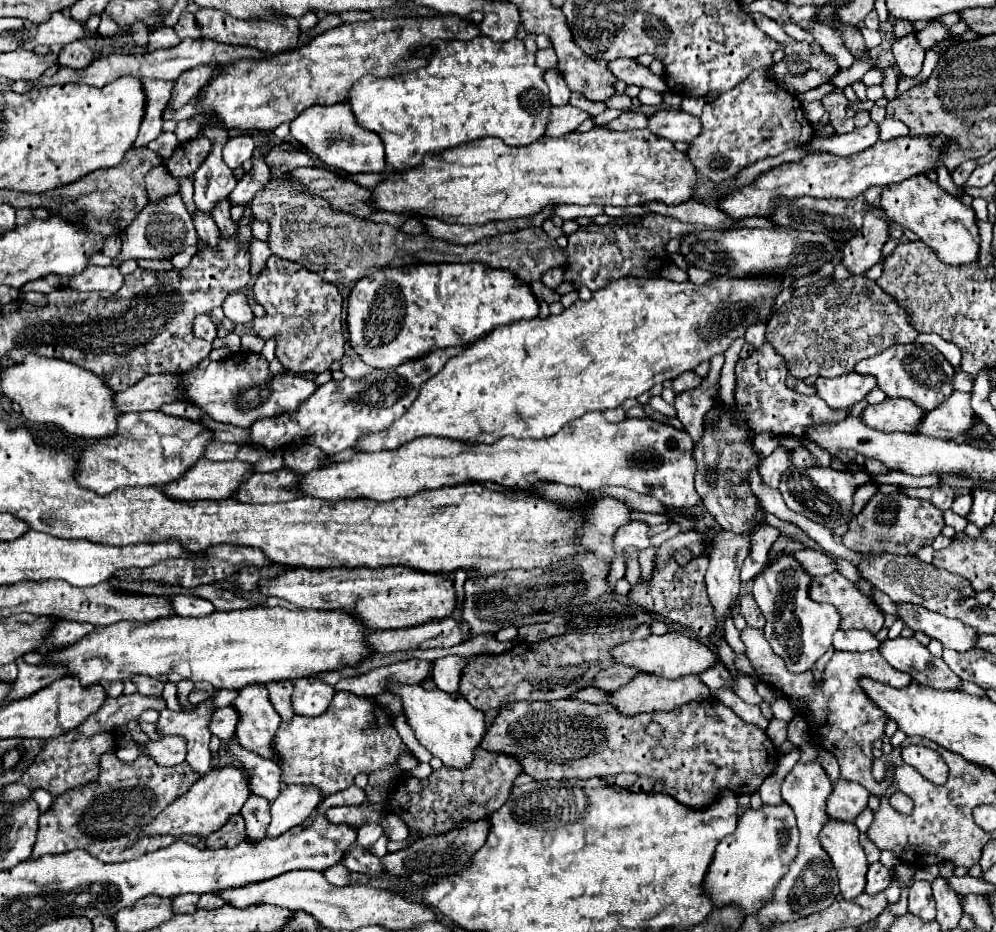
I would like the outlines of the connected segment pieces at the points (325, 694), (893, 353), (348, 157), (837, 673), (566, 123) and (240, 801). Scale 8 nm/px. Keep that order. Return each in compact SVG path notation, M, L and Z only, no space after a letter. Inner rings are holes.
M314 677L296 679L292 693L292 707L296 715L322 715L328 711L336 691L334 687L316 681Z
M892 345L890 349L878 353L872 359L864 359L854 367L856 373L870 373L878 379L878 389L888 397L904 397L918 405L922 411L936 409L944 399L954 393L956 369L946 361L946 357L932 345Z
M348 101L336 103L332 107L320 107L312 105L304 109L292 123L290 123L290 135L316 159L322 163L344 171L348 175L356 173L382 173L386 169L384 159L384 143L380 137L376 137L374 131L364 129L358 125Z
M746 627L742 631L742 641L746 645L746 657L750 659L758 681L770 685L774 691L784 695L794 705L802 707L804 719L808 727L814 731L818 729L816 745L820 745L824 751L832 753L838 759L840 765L840 777L846 781L856 781L862 787L866 787L876 797L882 797L888 789L888 783L878 783L872 777L872 743L884 737L884 729L888 723L888 715L870 701L866 691L860 687L862 677L870 677L878 683L892 685L892 687L908 687L912 683L912 677L908 673L900 673L892 669L886 659L878 651L866 651L866 653L852 653L852 651L834 651L832 659L824 667L824 677L816 685L812 671L806 673L788 673L788 667L782 657L772 653L768 641L762 635L762 629Z
M566 105L566 107L560 107L560 109L552 109L552 123L548 125L548 135L550 137L560 137L564 133L570 133L570 131L576 131L590 115L578 107L572 107L572 105Z
M228 765L228 767L216 767L204 773L182 797L178 797L172 805L168 805L158 817L148 825L148 833L168 833L168 835L182 835L182 833L192 833L200 837L208 837L216 829L220 829L230 815L240 813L246 797L250 795L248 789L248 773L242 767Z

